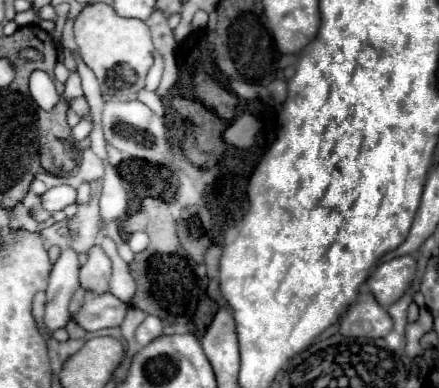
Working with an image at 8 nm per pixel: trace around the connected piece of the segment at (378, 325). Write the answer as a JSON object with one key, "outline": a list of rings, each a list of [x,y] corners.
{"outline":[[[360,294],[346,310],[346,316],[340,322],[340,332],[344,336],[370,336],[384,338],[394,328],[390,314],[368,294]]]}

